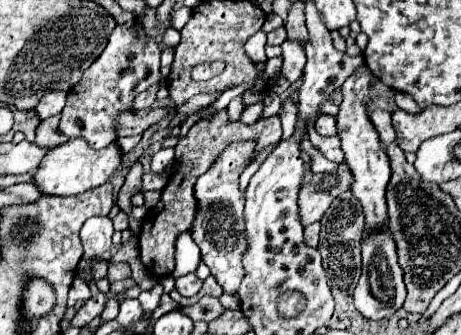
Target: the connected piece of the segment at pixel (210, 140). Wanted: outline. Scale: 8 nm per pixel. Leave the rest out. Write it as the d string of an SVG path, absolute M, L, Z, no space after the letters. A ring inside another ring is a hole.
M224 110L222 114L218 112L214 116L214 120L210 122L196 122L188 136L178 142L176 146L176 159L180 160L180 168L172 174L172 178L168 180L166 188L162 190L162 198L156 206L156 210L152 212L152 222L144 222L140 230L140 260L146 266L146 270L156 276L156 278L164 278L170 276L174 272L174 242L176 236L190 230L192 222L194 222L194 214L196 214L196 198L194 198L194 182L203 173L205 173L214 159L222 153L222 150L234 142L234 140L246 140L252 138L258 142L258 150L254 152L254 156L258 156L266 146L280 142L282 138L282 126L278 116L272 116L262 119L256 124L244 126L244 124L228 124L228 112Z

